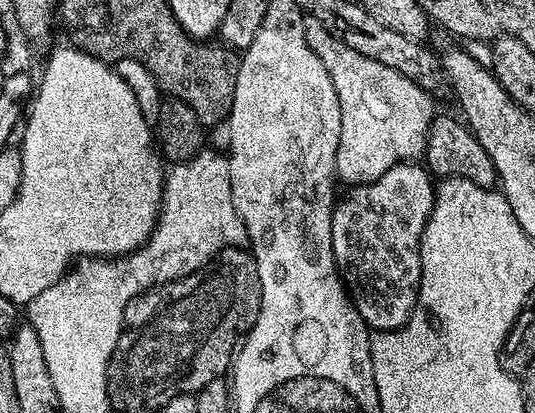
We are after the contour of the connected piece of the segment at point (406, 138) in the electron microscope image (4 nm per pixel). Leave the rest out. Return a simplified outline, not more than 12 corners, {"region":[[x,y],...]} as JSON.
{"region":[[318,20],[308,48],[339,98],[336,177],[425,154],[434,97]]}

